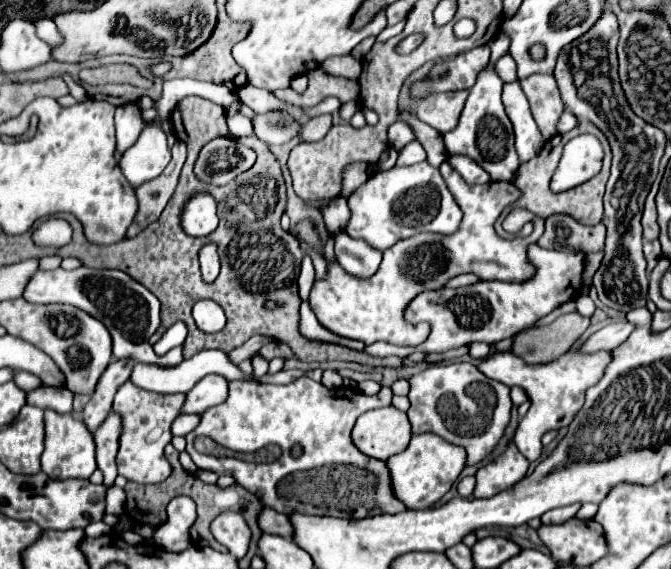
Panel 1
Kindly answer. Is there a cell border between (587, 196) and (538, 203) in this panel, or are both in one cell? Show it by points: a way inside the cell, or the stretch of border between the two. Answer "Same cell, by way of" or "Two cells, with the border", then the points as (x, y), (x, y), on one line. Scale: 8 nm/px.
Same cell, by way of (562, 205)

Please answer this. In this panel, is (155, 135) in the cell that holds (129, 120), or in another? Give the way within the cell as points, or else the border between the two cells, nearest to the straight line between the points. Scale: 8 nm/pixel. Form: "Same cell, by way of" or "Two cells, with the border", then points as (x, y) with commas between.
Two cells, with the border (118, 158), (125, 153), (127, 148), (135, 144), (148, 122)

